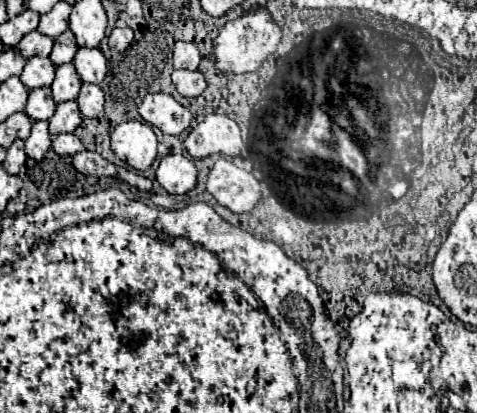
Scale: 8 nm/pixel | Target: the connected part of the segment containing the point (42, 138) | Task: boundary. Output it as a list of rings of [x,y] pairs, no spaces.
[[[34,121],[32,125],[32,135],[24,143],[24,151],[30,159],[40,161],[44,153],[50,149],[50,133],[48,133],[48,123],[46,121]]]

